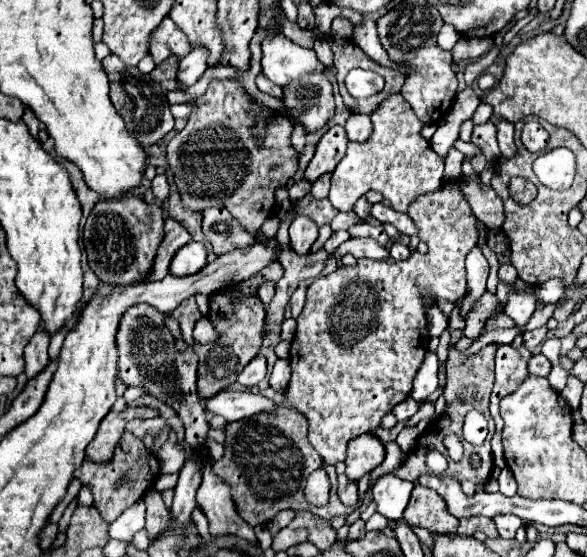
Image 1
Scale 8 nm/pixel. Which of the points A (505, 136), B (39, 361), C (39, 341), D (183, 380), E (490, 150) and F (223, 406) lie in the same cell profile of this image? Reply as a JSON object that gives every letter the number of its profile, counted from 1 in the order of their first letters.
{"A":1,"B":2,"C":2,"D":3,"E":4,"F":5}

